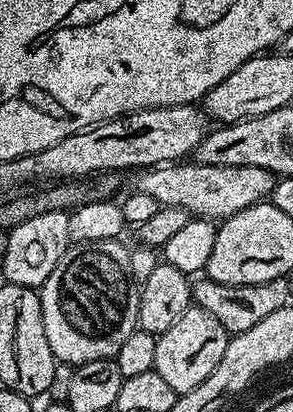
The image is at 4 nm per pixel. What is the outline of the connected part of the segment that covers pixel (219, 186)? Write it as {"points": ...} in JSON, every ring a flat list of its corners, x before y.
{"points":[[179,160,173,164,146,168,135,178,138,179,132,184,133,189,152,196,152,200,156,200,159,207,184,208,184,212,195,218,211,220,231,218,244,208,267,201,276,181,271,170,264,168,200,166,193,160]]}

